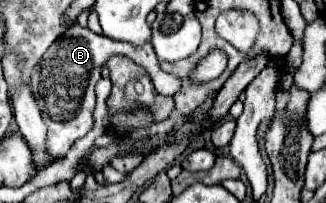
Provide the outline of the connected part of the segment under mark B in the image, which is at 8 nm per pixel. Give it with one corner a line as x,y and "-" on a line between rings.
72,24
60,38
54,42
42,60
34,66
32,70
32,90
34,98
38,98
38,106
42,110
42,116
48,122
48,140
46,140
46,150
52,154
54,160
66,156
70,146
88,134
92,128
92,112
96,106
96,94
94,86
102,78
102,66
108,62
112,56
126,56
134,60
136,64
144,66
148,74
154,80
154,86
158,94
172,96
178,90
178,80
172,74
166,74
160,68
160,62
156,58
156,52
150,42
144,46
134,46
128,42
116,42
112,38
106,38
102,34
94,34
90,28
82,28
80,24

